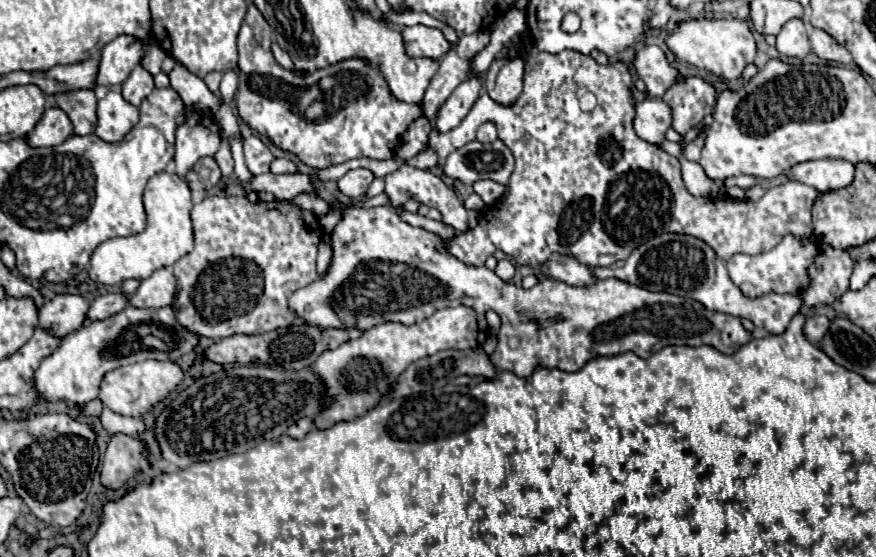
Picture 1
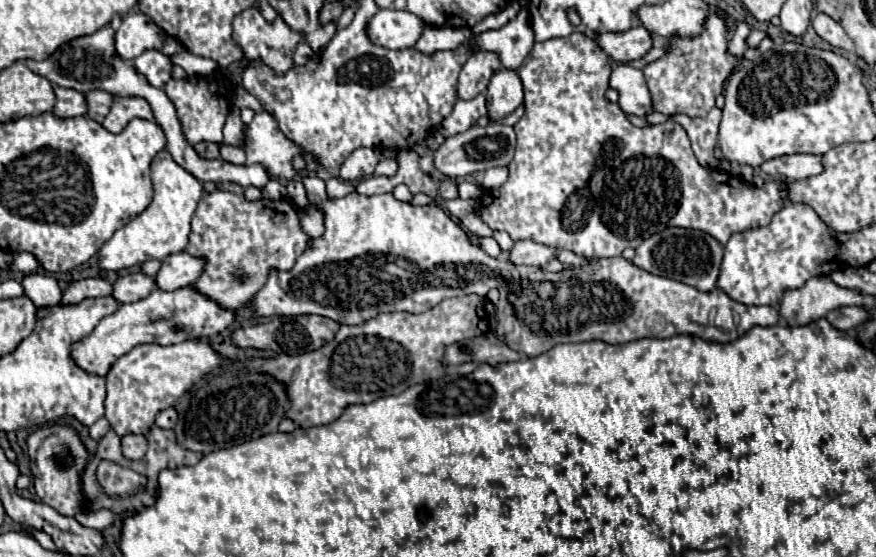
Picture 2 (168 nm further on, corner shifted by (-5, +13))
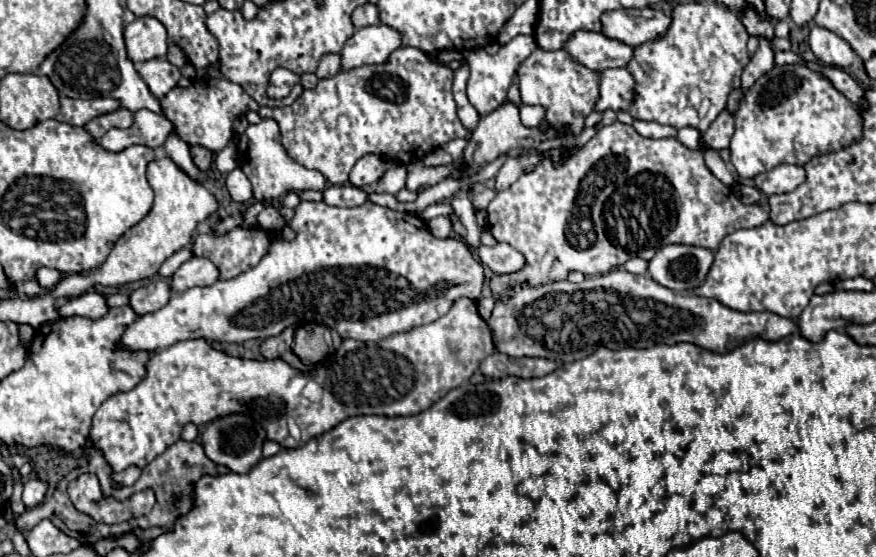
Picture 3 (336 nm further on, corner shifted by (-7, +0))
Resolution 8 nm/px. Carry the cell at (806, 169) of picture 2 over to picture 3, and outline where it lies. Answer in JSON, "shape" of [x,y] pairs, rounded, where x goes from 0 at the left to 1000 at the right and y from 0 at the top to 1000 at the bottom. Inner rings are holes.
{"shape":[[[892,294],[885,298],[880,309],[871,309],[862,316],[862,334],[873,345],[873,348],[894,348],[894,345],[905,345],[910,334],[921,323],[921,309],[917,298],[901,298]]]}

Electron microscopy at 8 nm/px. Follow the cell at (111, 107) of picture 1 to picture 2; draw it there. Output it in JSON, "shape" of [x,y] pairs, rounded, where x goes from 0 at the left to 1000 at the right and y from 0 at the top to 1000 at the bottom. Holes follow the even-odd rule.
{"shape":[[[131,174],[124,206],[118,217],[118,228],[127,239],[138,239],[140,228],[150,217],[150,214],[175,214],[175,199],[170,192],[170,185],[161,174]]]}

